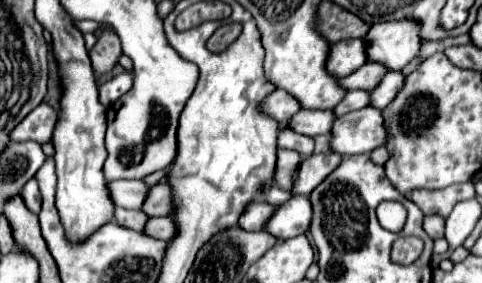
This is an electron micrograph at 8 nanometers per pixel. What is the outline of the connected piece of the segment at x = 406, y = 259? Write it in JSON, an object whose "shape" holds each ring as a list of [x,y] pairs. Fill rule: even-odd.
{"shape":[[[400,236],[392,246],[392,260],[400,264],[414,262],[422,252],[422,240],[414,236]]]}

